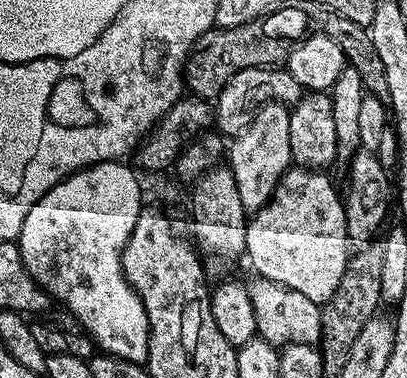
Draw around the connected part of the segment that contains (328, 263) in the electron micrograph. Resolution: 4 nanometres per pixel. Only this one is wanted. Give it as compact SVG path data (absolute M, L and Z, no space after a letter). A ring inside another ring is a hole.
M289 168L280 177L272 199L249 217L244 249L246 258L252 261L259 277L277 282L287 290L302 292L306 300L314 300L318 304L328 302L334 290L338 288L350 255L342 196L338 190L336 192L335 184L326 175L327 173L319 170Z

